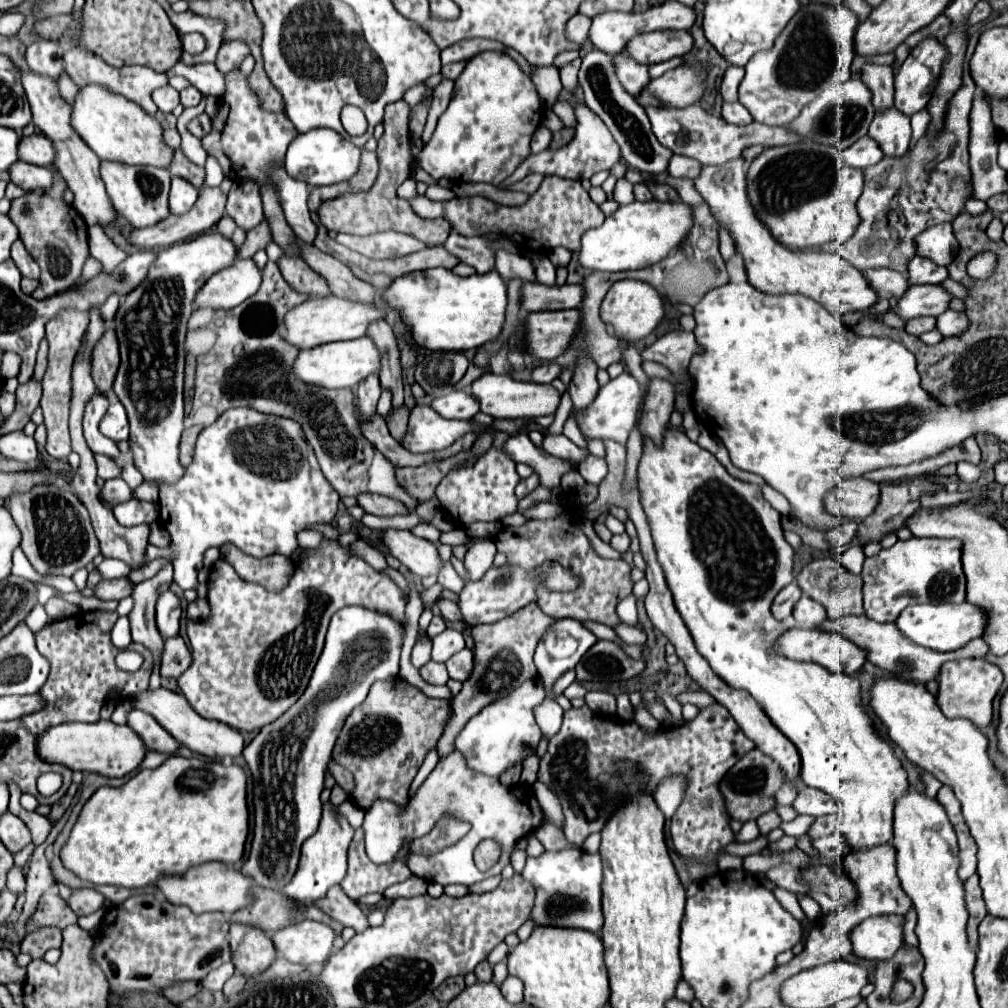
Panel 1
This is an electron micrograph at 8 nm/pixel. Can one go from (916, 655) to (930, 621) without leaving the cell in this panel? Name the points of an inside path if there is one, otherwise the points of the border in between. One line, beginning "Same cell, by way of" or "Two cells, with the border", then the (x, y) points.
Two cells, with the border (893, 623), (896, 624), (901, 634), (911, 640), (911, 642), (931, 650), (936, 650), (937, 652), (952, 652), (962, 648), (967, 642), (982, 637)

